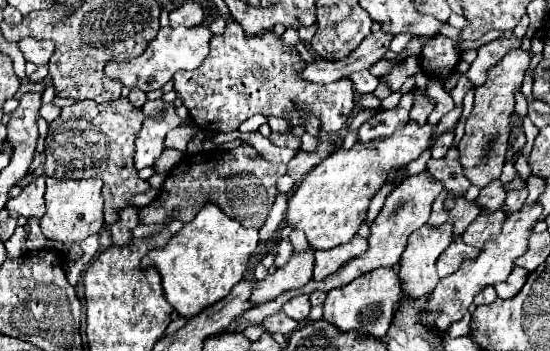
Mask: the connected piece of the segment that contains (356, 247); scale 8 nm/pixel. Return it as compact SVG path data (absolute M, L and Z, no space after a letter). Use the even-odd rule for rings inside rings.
M361 236L351 238L347 244L339 244L329 250L315 250L315 268L313 268L313 280L323 280L327 274L335 272L343 262L351 260L353 256L363 254L367 250L367 240Z

